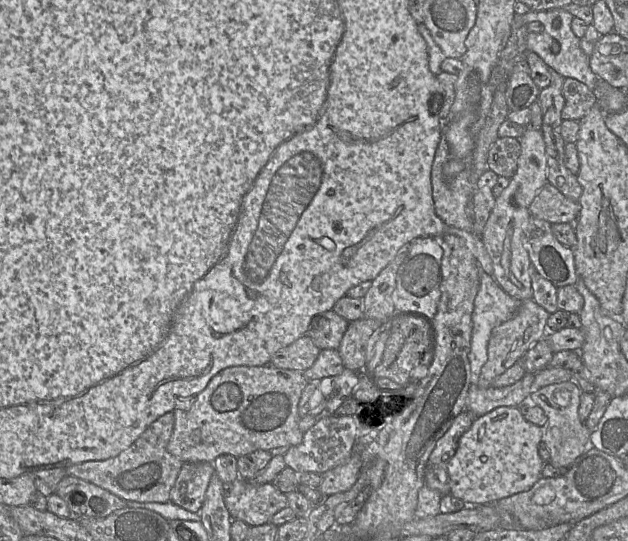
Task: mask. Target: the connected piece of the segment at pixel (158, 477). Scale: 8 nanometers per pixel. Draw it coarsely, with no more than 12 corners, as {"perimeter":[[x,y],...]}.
{"perimeter":[[170,411],[126,450],[66,468],[127,500],[170,501]]}

